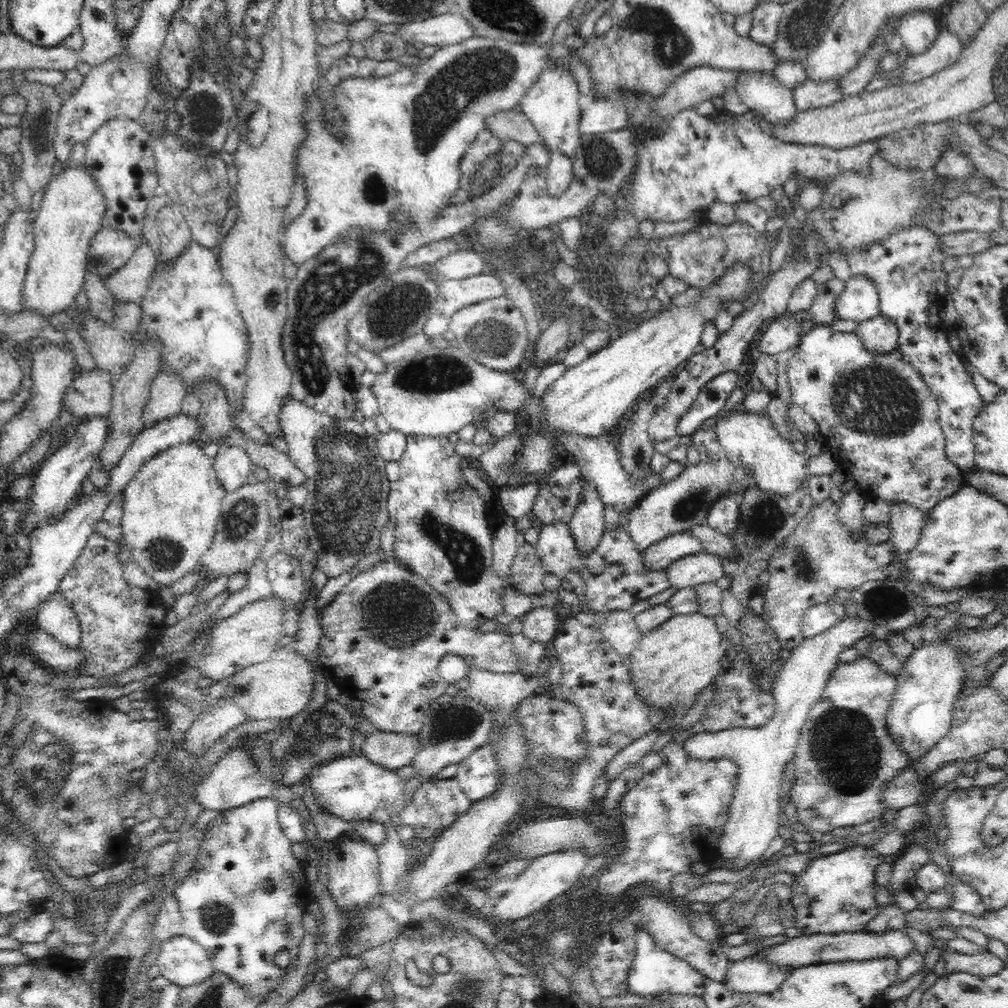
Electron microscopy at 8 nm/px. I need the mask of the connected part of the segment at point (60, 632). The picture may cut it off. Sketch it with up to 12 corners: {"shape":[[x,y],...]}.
{"shape":[[58,591],[31,622],[64,646],[80,644],[78,616]]}

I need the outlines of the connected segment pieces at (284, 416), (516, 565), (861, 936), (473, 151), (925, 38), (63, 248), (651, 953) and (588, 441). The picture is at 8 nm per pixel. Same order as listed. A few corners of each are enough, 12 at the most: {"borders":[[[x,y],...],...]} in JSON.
{"borders":[[[288,400],[308,552],[329,578],[380,547],[391,483],[350,418]],[[536,544],[519,545],[508,574],[514,590],[543,594],[548,571]],[[905,930],[811,934],[770,946],[773,966],[802,968],[916,951]],[[483,128],[459,162],[459,188],[468,188],[476,170],[502,146]],[[910,13],[897,34],[913,55],[943,29],[939,14]],[[82,163],[45,187],[22,311],[67,312],[106,201]],[[638,928],[626,989],[703,997],[704,975]],[[610,433],[553,436],[602,503],[620,512],[662,484],[626,475]]]}

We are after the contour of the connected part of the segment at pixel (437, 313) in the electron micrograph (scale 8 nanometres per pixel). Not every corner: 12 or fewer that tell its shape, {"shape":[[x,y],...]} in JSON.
{"shape":[[488,270],[464,280],[442,279],[423,334],[438,343],[455,312],[504,295]]}

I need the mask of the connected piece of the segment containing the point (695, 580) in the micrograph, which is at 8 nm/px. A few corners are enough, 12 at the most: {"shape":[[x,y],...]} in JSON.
{"shape":[[698,551],[667,569],[676,590],[724,576],[722,557]]}

